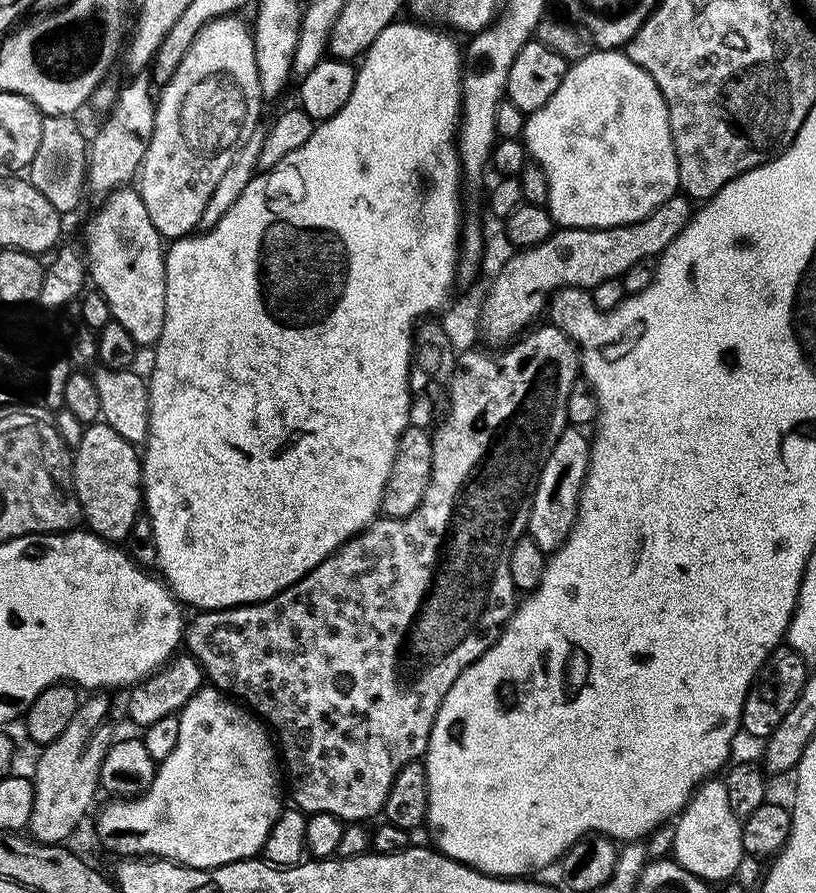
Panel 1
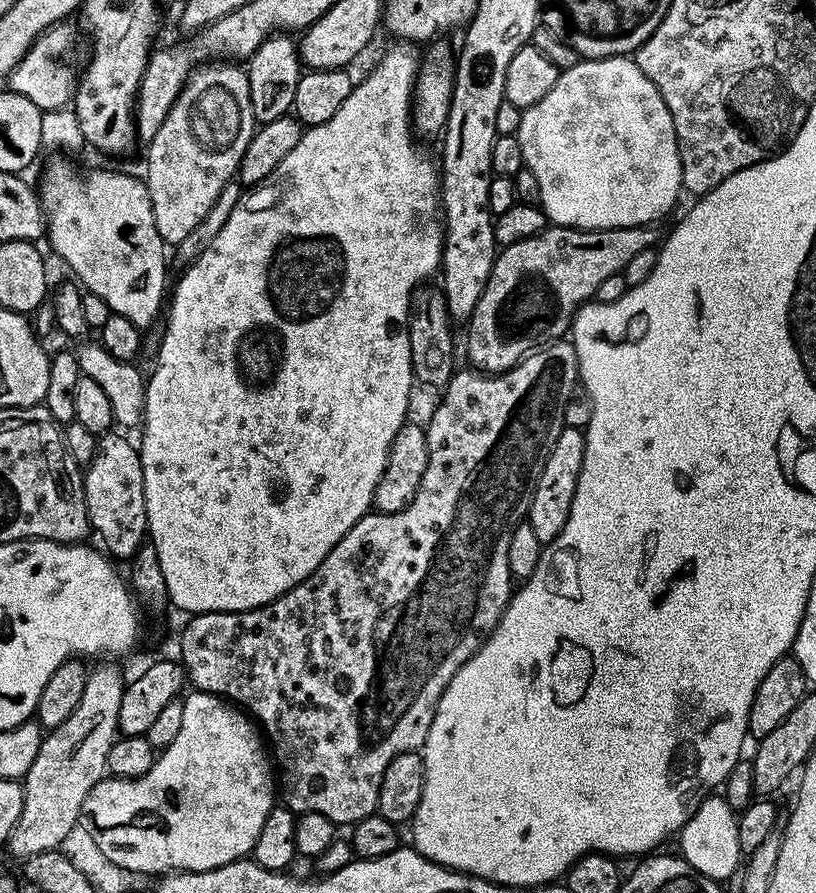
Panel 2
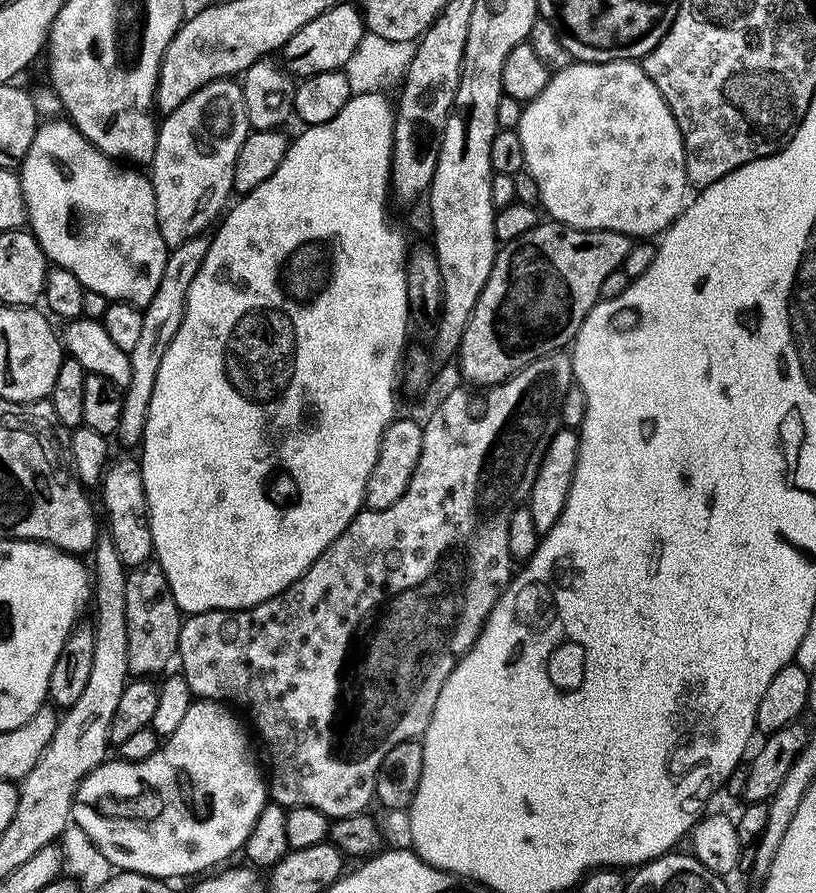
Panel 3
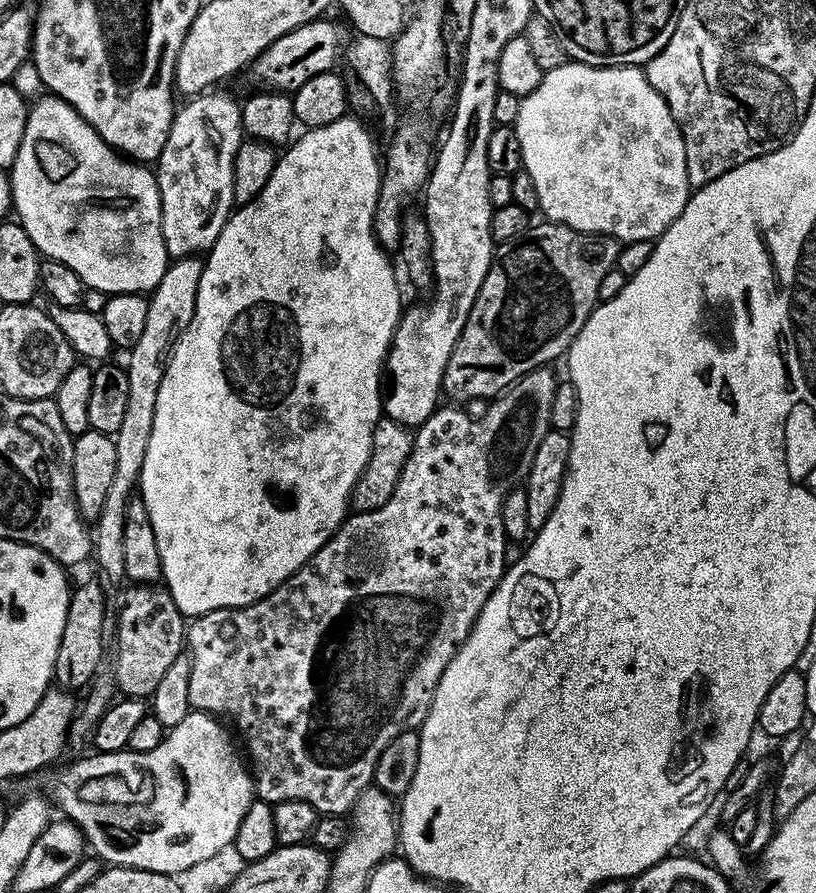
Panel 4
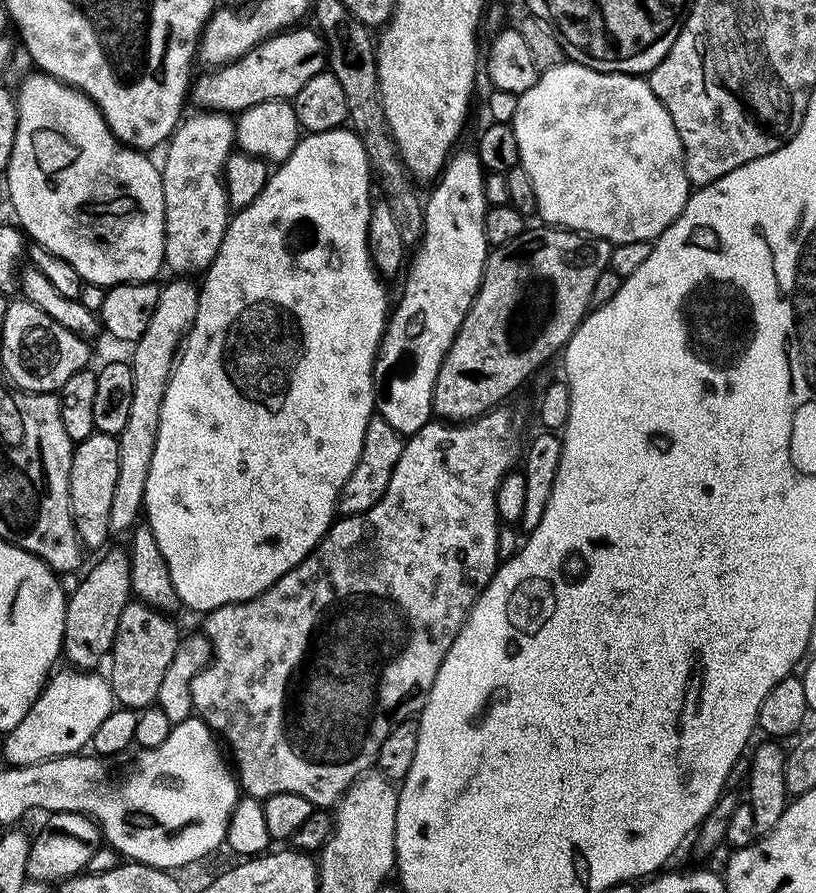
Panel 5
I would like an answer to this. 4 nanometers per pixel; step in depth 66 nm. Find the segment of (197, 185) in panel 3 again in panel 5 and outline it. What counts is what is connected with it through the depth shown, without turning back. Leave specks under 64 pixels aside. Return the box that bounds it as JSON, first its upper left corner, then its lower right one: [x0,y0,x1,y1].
[160,110,236,278]

